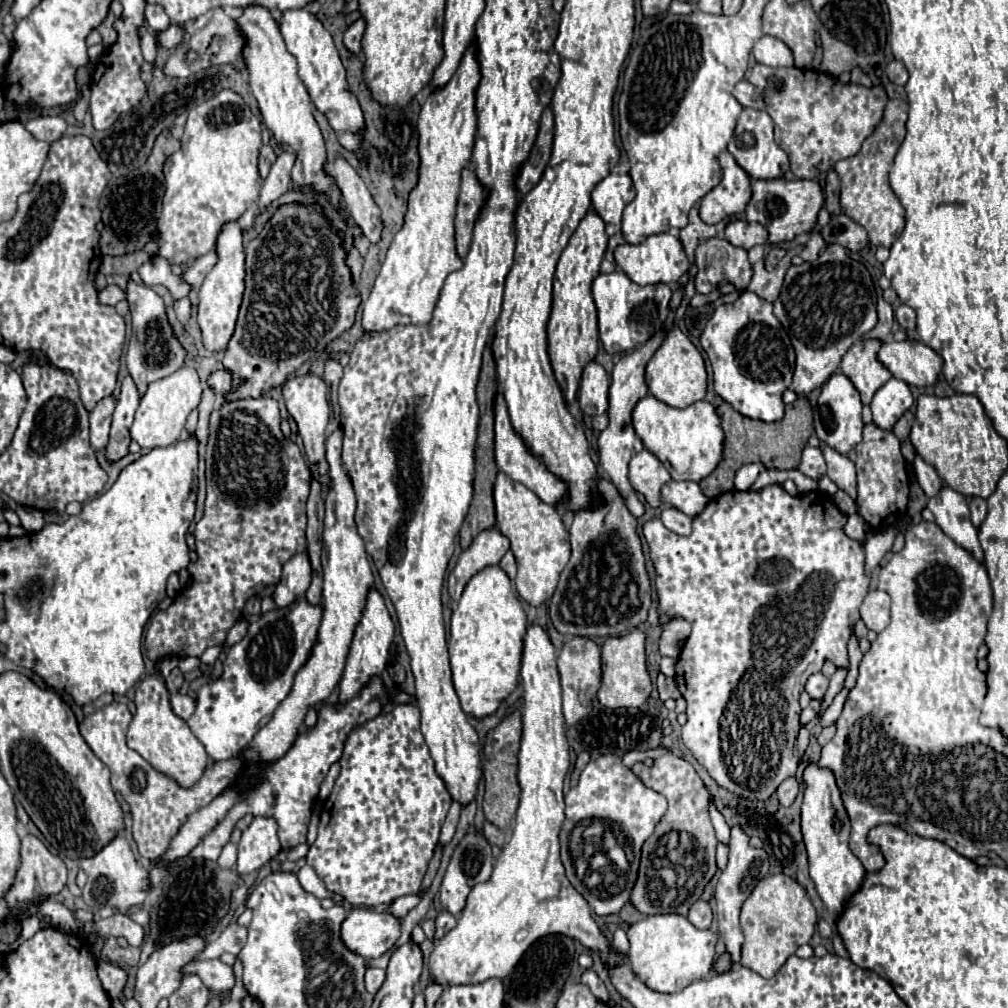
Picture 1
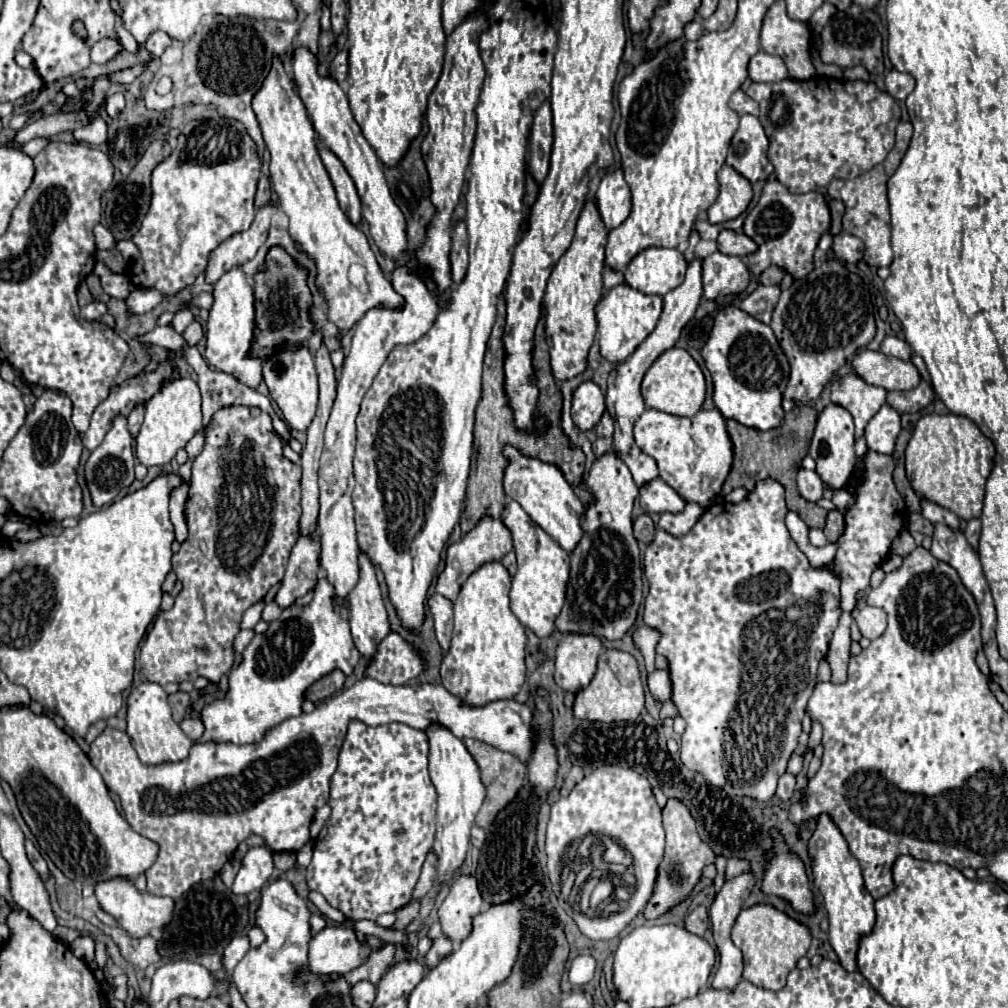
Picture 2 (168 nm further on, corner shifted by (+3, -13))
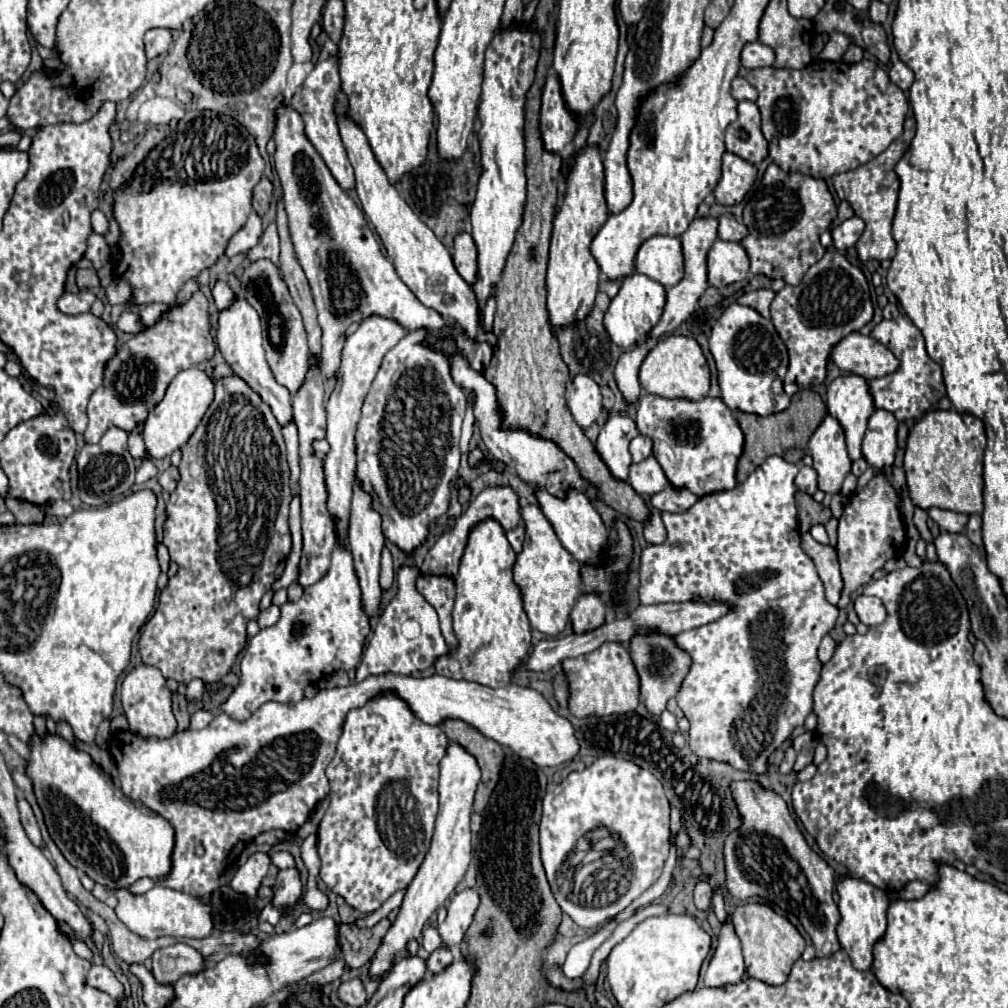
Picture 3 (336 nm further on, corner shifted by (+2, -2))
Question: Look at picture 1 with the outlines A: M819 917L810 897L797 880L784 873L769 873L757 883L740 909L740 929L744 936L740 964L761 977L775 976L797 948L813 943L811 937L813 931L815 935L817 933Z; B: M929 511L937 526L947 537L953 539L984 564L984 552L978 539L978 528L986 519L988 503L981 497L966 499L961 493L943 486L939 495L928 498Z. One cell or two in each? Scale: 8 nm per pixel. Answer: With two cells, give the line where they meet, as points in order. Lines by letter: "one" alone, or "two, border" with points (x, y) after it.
A: one
B: two, border (968, 499), (967, 506), (970, 522), (977, 528)

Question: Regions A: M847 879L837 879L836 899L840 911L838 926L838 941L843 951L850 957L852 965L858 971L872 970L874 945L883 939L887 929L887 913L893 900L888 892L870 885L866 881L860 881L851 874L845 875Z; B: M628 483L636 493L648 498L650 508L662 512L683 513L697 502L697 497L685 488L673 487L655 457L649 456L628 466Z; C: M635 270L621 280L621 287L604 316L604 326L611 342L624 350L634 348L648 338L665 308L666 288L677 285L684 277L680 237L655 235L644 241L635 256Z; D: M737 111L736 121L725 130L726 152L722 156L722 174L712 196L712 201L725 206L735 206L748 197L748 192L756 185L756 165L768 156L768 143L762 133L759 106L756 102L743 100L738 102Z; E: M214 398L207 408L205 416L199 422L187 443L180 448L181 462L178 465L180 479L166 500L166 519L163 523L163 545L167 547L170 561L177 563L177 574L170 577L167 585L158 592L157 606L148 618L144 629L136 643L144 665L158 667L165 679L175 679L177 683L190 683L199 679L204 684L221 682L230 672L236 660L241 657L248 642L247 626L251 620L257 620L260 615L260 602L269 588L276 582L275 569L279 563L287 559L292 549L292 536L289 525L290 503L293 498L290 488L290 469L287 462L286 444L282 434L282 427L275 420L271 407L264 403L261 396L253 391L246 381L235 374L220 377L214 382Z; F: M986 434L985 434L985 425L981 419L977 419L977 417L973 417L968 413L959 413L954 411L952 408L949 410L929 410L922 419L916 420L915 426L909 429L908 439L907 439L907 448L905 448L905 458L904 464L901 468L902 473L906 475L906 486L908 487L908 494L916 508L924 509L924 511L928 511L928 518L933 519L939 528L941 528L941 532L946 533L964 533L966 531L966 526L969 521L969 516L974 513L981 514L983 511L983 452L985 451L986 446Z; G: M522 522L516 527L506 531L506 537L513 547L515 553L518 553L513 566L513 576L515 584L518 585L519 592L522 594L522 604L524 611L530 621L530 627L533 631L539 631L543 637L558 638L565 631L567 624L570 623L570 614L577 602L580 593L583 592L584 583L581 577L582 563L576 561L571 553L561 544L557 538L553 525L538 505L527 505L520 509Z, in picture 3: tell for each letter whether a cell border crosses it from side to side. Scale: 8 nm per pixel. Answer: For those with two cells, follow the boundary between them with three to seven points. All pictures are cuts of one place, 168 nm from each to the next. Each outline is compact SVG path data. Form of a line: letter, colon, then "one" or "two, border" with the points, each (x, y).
A: one
B: two, border (670, 484), (665, 485), (647, 497)
C: two, border (636, 272), (641, 272), (657, 280), (665, 288)
D: two, border (726, 152), (733, 152), (755, 166)
E: one
F: two, border (927, 510), (932, 506), (937, 506), (969, 515)
G: two, border (523, 521), (525, 534), (518, 554)

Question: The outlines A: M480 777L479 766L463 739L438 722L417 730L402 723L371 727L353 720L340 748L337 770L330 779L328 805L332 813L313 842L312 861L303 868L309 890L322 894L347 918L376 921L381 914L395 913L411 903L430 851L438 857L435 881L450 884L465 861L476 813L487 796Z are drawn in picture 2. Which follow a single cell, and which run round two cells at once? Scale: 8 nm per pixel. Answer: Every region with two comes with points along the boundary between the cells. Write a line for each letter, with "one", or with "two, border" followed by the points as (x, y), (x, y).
A: two, border (425, 730), (428, 743), (427, 770), (436, 795), (435, 833), (431, 850)

